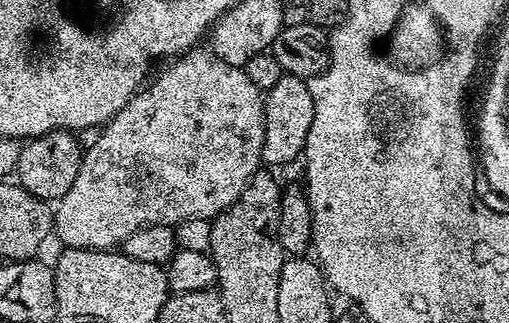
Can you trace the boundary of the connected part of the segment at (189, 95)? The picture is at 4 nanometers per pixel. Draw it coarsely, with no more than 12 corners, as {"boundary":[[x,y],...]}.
{"boundary":[[209,49],[85,147],[53,237],[213,220],[263,165],[263,91]]}

